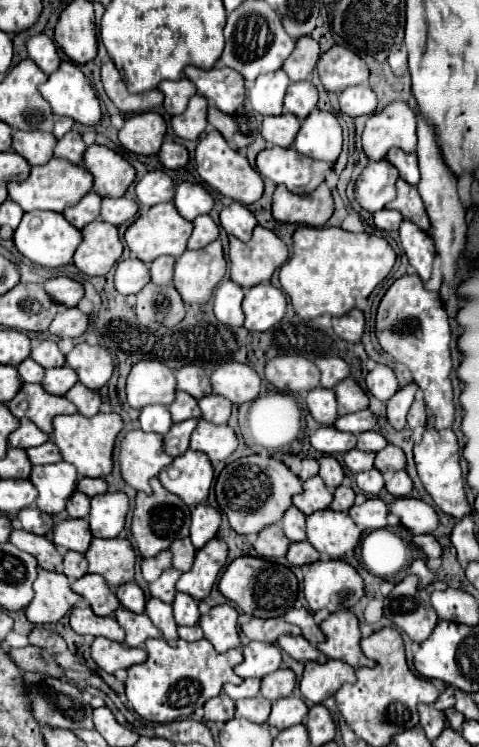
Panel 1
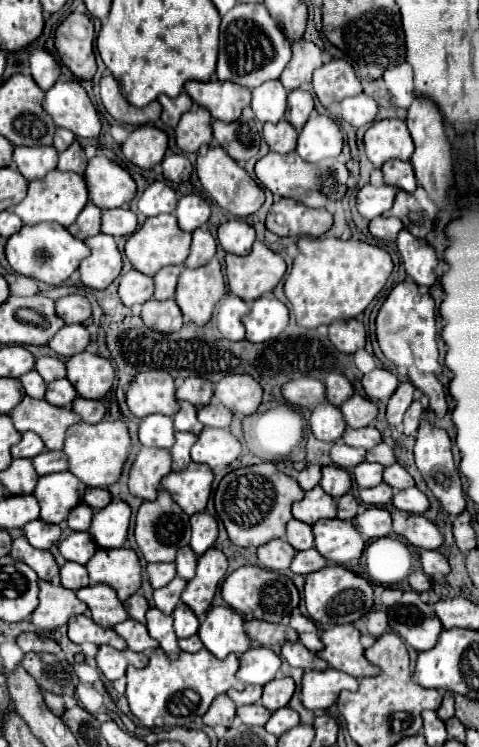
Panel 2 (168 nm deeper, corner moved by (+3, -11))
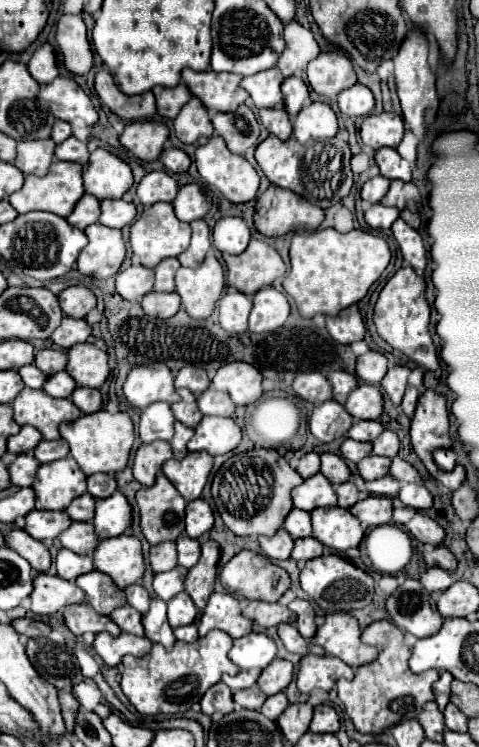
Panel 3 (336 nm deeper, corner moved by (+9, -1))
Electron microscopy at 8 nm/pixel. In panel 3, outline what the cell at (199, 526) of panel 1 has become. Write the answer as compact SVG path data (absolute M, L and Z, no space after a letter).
M202 498L186 506L186 532L190 538L200 538L202 534L210 532L212 524L214 524L212 508Z

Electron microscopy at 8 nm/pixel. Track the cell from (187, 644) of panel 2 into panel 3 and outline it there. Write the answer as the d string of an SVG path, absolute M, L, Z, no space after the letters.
M188 624L188 626L180 626L180 628L174 628L174 636L182 642L196 642L198 640L198 630L196 630L196 624Z

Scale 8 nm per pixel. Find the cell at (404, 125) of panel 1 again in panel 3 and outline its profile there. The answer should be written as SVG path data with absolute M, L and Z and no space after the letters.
M376 114L366 116L360 126L360 136L366 146L372 146L374 150L380 150L384 146L398 148L404 136L404 120L398 114Z

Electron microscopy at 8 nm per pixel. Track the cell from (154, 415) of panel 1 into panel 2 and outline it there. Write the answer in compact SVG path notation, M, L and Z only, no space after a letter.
M152 414L142 418L140 424L140 442L148 448L172 448L174 444L174 424L170 416Z

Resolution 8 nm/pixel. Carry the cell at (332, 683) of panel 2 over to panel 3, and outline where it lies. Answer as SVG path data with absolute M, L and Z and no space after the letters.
M306 654L300 660L298 690L302 694L310 694L316 688L328 692L340 678L346 678L346 680L354 678L354 670L348 664L344 664L340 658Z

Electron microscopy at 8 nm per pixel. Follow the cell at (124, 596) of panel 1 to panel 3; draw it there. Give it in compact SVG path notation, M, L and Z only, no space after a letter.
M132 584L128 588L124 588L124 594L126 594L126 600L132 608L136 608L138 612L146 612L148 610L148 604L150 604L150 594L146 592L146 588L142 584Z

